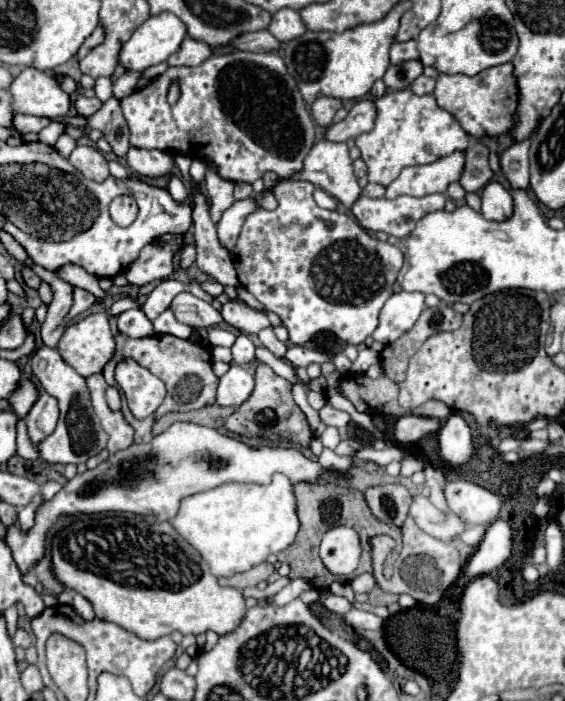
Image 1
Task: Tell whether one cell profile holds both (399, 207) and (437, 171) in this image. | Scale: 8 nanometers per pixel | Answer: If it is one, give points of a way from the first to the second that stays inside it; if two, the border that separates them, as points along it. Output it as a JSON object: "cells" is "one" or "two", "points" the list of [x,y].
{"cells":"two","points":[[385,197],[389,199],[394,199],[398,196],[408,195],[415,196],[416,198],[423,198],[424,196],[429,196],[430,194],[445,194]]}

